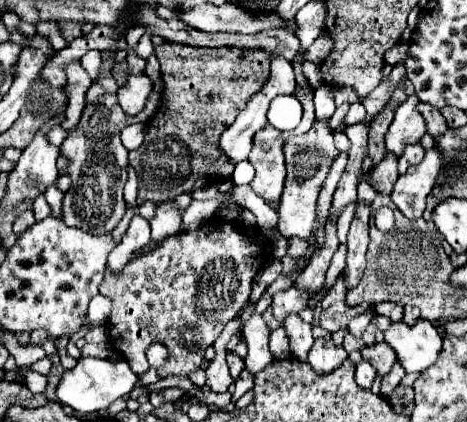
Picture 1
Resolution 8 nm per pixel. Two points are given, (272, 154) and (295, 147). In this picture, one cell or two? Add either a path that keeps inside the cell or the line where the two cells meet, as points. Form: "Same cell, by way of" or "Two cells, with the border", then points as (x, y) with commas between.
Two cells, with the border (277, 205), (280, 203), (281, 200), (281, 193), (283, 192), (286, 177), (286, 165), (283, 151), (284, 140)

